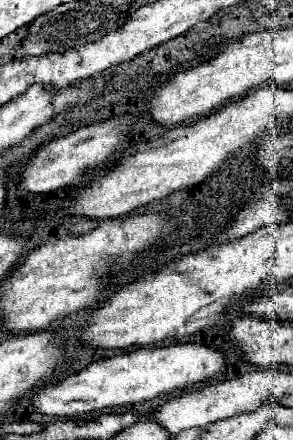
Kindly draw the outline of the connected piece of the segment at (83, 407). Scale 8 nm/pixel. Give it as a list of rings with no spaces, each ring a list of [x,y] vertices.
[[[174,344],[164,348],[136,348],[128,354],[116,354],[92,362],[88,368],[64,378],[58,384],[40,390],[32,404],[48,416],[76,416],[112,406],[152,400],[160,394],[184,390],[186,386],[210,380],[228,368],[226,354],[206,344]]]

